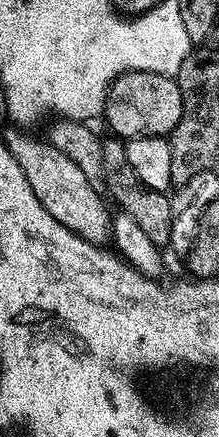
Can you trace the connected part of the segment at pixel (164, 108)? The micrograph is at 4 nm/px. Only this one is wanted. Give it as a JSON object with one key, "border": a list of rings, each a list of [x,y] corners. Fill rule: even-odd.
{"border":[[[128,71],[119,74],[107,88],[102,116],[107,117],[110,132],[120,139],[167,137],[183,114],[183,96],[178,80],[166,73]]]}

